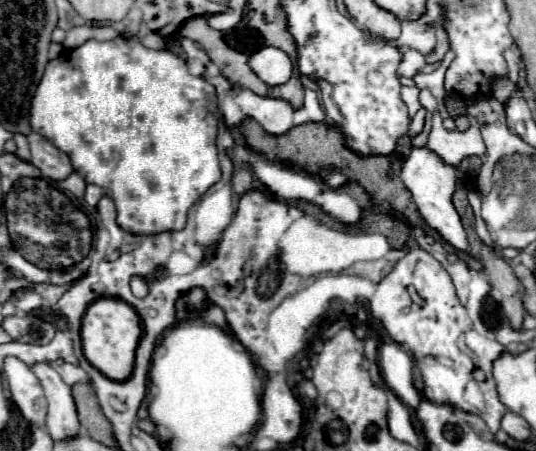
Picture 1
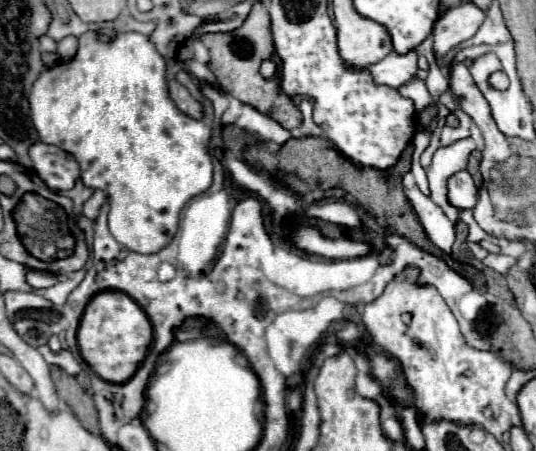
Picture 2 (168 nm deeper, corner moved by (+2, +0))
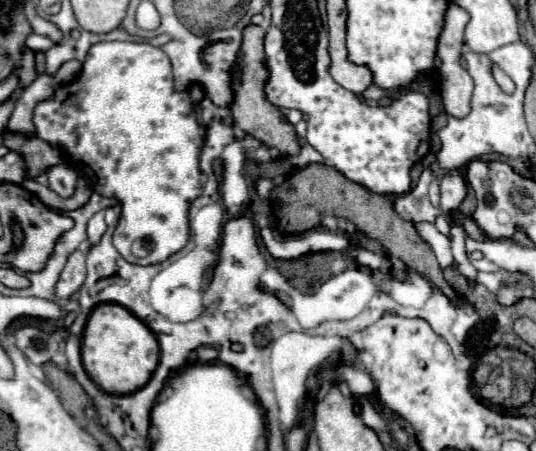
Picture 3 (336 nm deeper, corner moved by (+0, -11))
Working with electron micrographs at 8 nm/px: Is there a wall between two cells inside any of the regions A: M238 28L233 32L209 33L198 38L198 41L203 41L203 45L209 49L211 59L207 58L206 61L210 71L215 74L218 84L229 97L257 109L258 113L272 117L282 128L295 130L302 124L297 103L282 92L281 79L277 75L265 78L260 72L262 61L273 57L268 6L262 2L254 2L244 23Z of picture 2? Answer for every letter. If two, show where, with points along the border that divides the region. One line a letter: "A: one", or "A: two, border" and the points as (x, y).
A: one

